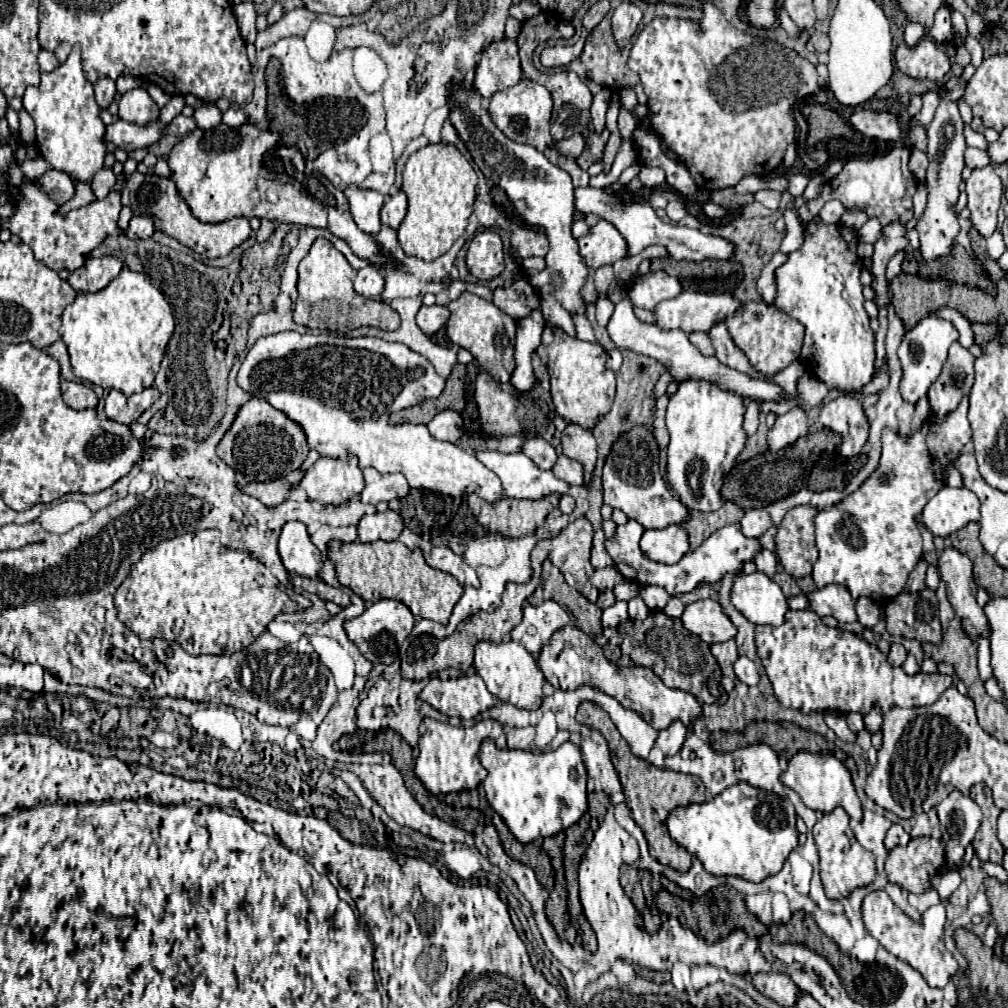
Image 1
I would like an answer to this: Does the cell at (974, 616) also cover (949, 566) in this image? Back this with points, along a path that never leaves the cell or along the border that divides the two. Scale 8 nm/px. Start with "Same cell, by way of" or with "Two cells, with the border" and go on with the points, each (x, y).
Same cell, by way of (958, 598)

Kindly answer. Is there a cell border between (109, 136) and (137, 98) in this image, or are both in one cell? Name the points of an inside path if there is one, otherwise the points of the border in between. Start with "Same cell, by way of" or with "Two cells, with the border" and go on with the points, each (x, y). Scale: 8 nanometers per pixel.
Two cells, with the border (119, 118), (123, 119), (124, 121), (129, 121), (130, 123), (137, 123), (138, 125), (148, 125), (148, 123), (151, 123), (152, 121), (159, 120)

